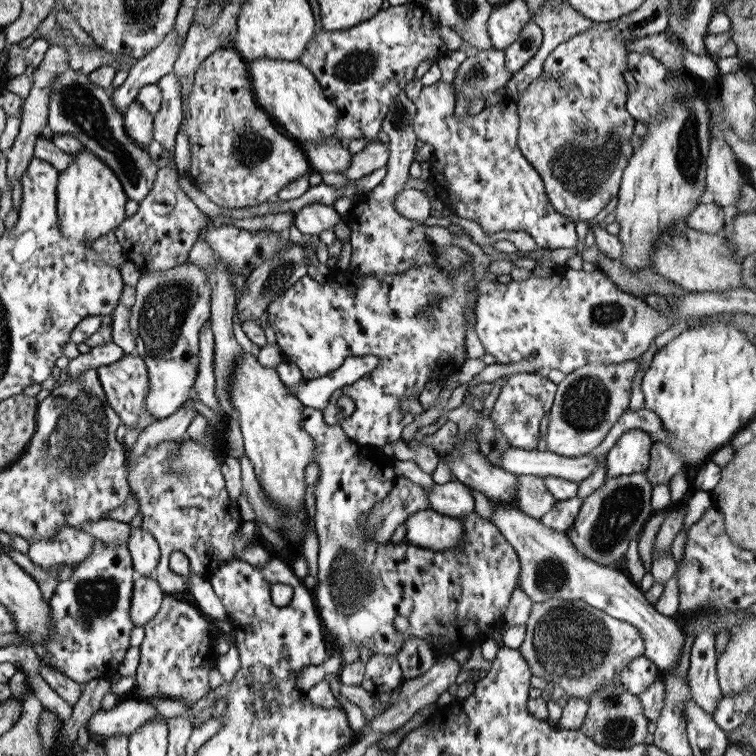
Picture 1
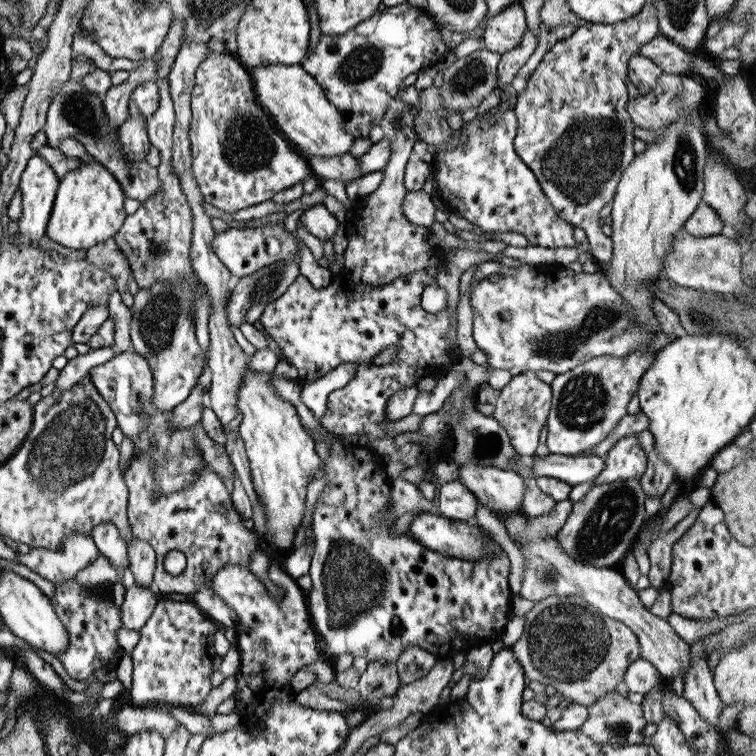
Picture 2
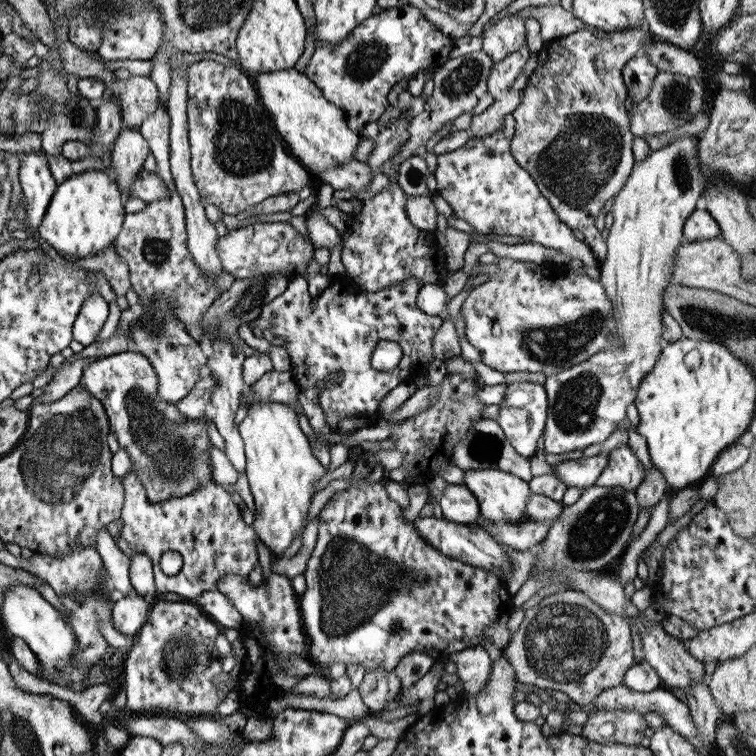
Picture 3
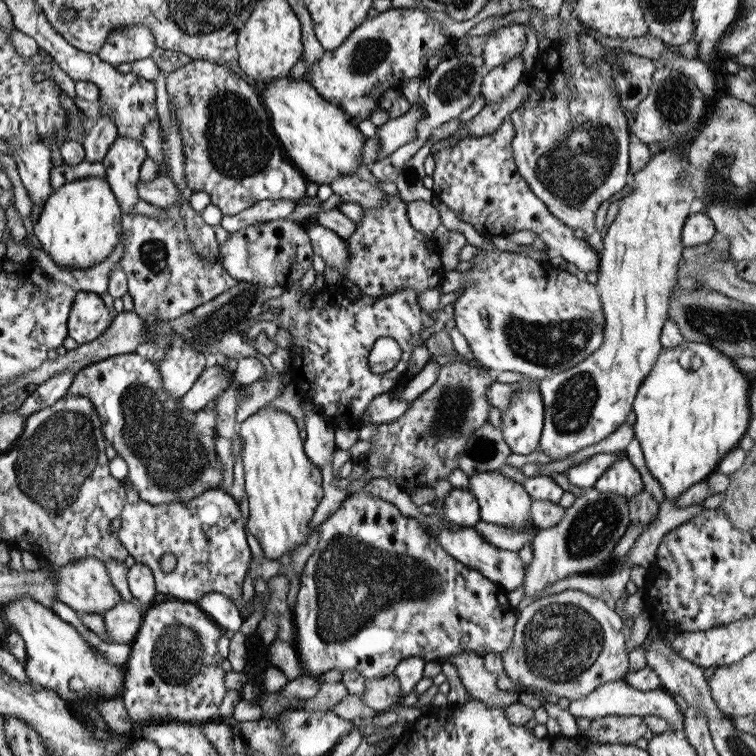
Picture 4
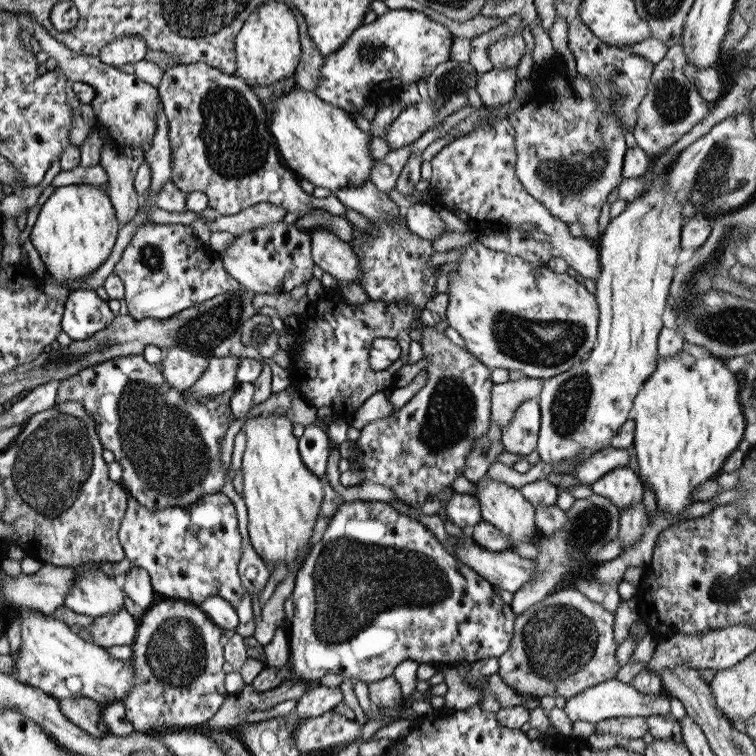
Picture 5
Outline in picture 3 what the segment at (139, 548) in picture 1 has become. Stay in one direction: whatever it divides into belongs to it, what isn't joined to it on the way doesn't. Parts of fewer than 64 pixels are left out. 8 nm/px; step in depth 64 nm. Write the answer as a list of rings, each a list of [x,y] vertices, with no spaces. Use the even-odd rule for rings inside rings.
[[[133,552],[128,567],[129,582],[135,593],[143,596],[145,602],[153,604],[157,600],[152,574],[152,561],[141,552]]]

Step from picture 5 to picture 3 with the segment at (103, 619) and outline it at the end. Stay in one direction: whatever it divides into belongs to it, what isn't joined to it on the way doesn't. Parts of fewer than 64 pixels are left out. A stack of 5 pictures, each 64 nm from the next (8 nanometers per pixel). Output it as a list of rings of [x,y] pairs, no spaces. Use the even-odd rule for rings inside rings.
[[[129,590],[127,594],[117,596],[111,608],[111,624],[115,630],[127,636],[136,636],[141,628],[151,604],[143,596]]]

